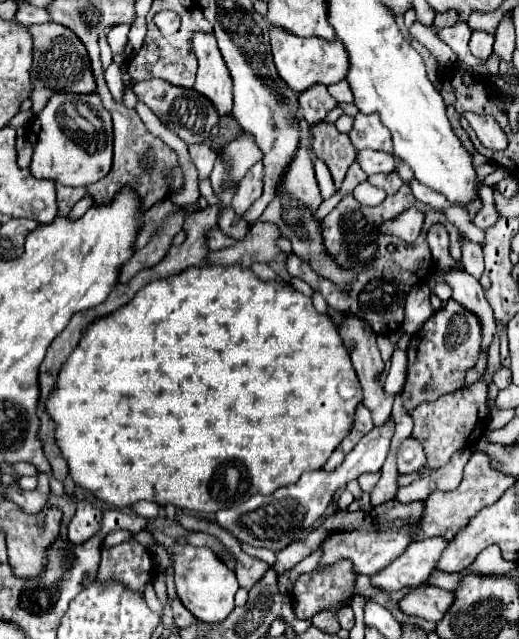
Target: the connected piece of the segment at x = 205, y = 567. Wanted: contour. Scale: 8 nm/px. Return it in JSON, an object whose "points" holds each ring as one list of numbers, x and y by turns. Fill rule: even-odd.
{"points":[[152,531,158,545,164,545,166,551,174,557,174,581,176,581,176,593,180,595,184,607,194,613,200,621,206,623,218,623,224,621,232,609,234,609,234,593,238,591,238,581,234,571,230,571,222,559,212,553,208,547,192,547,192,545,180,545,176,539,166,537,160,531]]}

